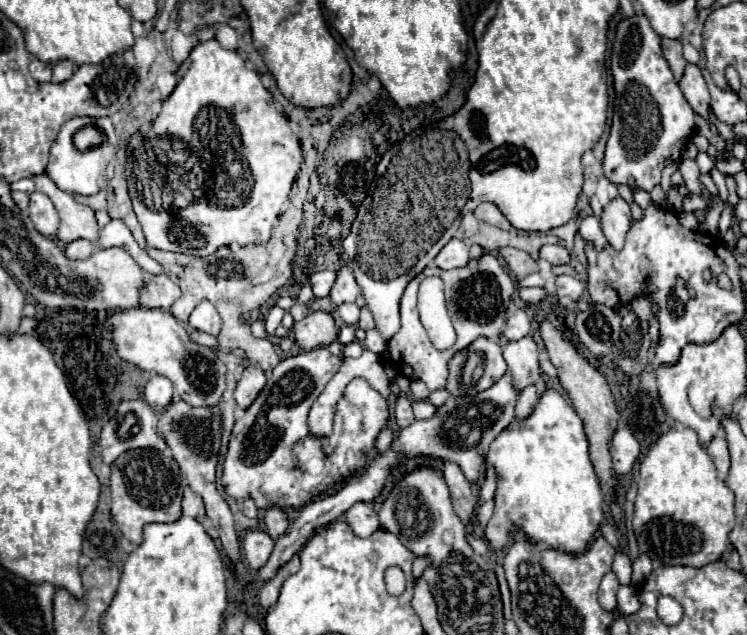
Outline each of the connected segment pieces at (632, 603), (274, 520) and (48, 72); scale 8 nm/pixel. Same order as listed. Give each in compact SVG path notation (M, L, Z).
M620 586L618 590L618 610L622 614L634 614L640 610L640 600L638 600L638 590L632 586Z
M268 508L266 510L266 516L264 516L264 524L266 524L266 532L274 540L278 540L288 530L288 516L280 508Z
M38 58L30 60L30 72L36 82L50 82L50 78L52 78L52 66L40 62Z

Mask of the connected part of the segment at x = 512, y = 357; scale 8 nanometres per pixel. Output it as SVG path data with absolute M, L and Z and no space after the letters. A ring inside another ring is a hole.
M524 336L522 340L508 342L504 348L504 360L512 372L512 382L518 394L526 386L532 386L540 380L542 370L538 364L538 348L534 338Z

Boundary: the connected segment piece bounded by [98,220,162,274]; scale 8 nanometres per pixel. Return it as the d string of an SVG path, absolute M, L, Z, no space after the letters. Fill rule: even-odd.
M110 220L110 222L100 230L100 240L98 240L98 244L100 244L100 248L114 248L114 246L124 248L124 250L140 264L140 268L146 270L148 274L160 274L160 272L162 272L162 266L160 266L156 260L152 260L152 258L146 254L146 250L142 250L142 248L136 244L134 236L130 234L130 230L126 228L126 224L124 224L122 220Z

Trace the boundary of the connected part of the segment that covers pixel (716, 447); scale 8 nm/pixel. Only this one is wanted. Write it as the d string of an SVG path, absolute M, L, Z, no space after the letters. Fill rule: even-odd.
M718 434L708 446L706 446L708 454L712 456L714 464L716 464L716 472L720 476L720 480L728 478L728 468L730 468L730 454L728 454L728 442L724 440L722 434Z

